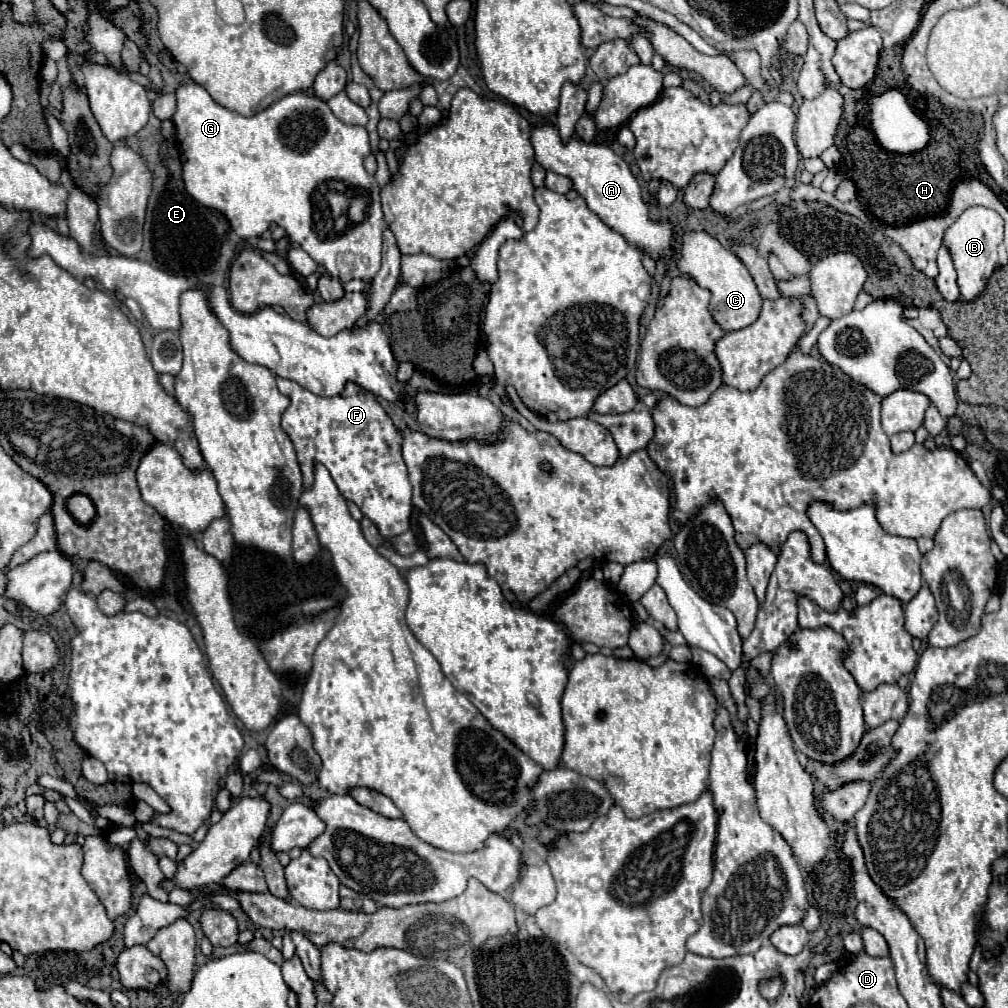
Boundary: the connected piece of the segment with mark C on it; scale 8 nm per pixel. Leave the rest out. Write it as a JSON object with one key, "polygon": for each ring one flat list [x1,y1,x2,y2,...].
{"polygon":[[707,232,683,234,679,248,681,248,679,258,677,258,679,270,693,276,701,288,711,290,713,296,711,296,709,310,711,310,713,318,717,320,717,324,725,332,741,330,759,318,763,298,759,296,757,286,755,286,749,270,743,266,743,262,731,250,725,250]]}

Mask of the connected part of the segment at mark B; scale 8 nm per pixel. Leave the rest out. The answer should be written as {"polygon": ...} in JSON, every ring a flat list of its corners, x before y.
{"polygon":[[973,206,965,210,959,216,959,220,945,232,943,242,949,248,955,262,961,298,969,302,983,292,983,286,987,284,989,276,997,266,997,246,1003,242,1003,218,991,208]]}

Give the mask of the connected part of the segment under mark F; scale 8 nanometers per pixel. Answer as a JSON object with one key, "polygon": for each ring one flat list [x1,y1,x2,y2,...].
{"polygon":[[277,378,277,388,289,398,281,428,293,442,303,472,303,486,313,484,313,464,321,462,345,500,353,500,359,510,377,524,387,540,409,528,411,482,401,456,401,432,393,426,377,398,361,386,347,382,344,392,333,398,311,394,293,380]]}

